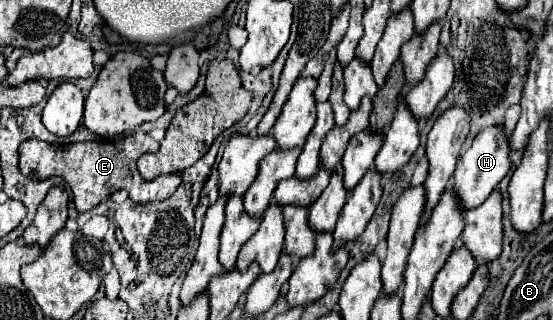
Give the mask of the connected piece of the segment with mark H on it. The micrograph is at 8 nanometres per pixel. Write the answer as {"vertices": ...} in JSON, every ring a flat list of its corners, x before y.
{"vertices":[[485,128,473,138,473,144,459,158,455,174,453,174,455,192,457,192,459,200,461,200,463,210,475,208,475,206,483,204,483,200,487,200,487,196,493,192,493,188,501,182,501,178,511,168,509,152,511,152,511,146,509,146,509,138,507,138,503,128,501,128,501,136,499,136,499,128]]}

